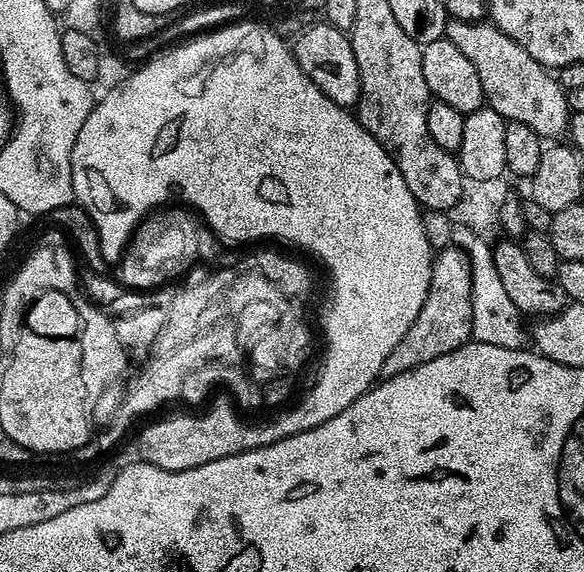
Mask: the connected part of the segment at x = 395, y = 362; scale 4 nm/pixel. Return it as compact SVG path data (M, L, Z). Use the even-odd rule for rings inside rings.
M456 247L442 249L433 258L427 299L423 299L423 307L419 315L415 315L415 323L411 323L407 335L403 335L395 351L387 355L381 377L403 375L403 371L411 371L411 367L431 363L431 359L439 359L439 355L463 347L472 336L472 271L468 256Z

